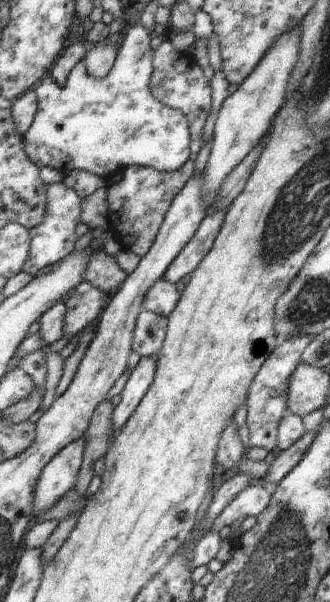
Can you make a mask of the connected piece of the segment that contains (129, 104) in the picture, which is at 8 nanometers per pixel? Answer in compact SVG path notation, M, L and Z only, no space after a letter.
M134 24L123 36L120 46L109 42L90 45L85 59L80 60L68 76L65 86L59 86L50 76L40 80L37 88L38 110L26 134L22 135L22 148L30 162L54 170L84 170L100 178L111 179L126 167L148 167L158 172L180 170L191 156L190 128L186 116L158 102L150 91L153 68L151 37L142 24Z

